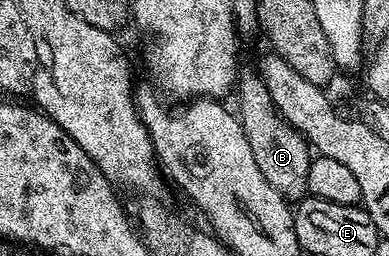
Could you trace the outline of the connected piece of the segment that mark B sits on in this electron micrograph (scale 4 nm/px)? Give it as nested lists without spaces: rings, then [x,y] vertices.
[[[241,72],[238,77],[238,93],[239,89],[240,126],[244,128],[244,134],[250,143],[250,151],[254,151],[258,171],[262,171],[262,175],[266,175],[266,183],[270,183],[270,187],[274,187],[274,191],[278,191],[286,199],[303,198],[308,193],[308,172],[313,159],[308,141],[272,106],[270,91],[266,91],[266,83],[259,72]]]

